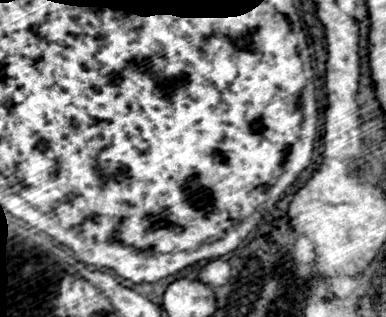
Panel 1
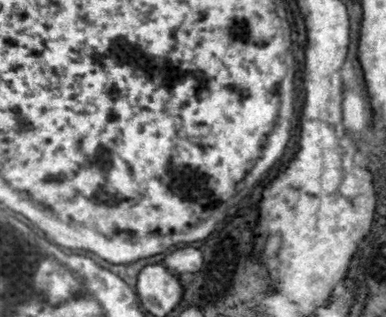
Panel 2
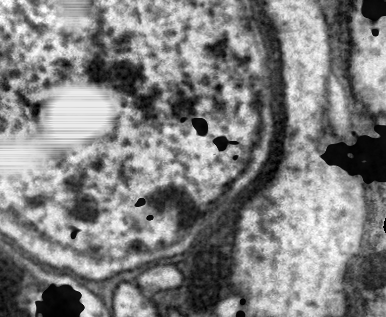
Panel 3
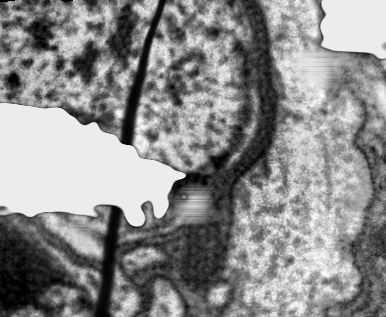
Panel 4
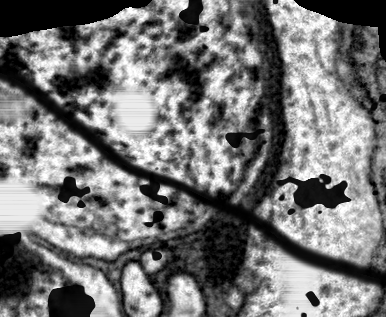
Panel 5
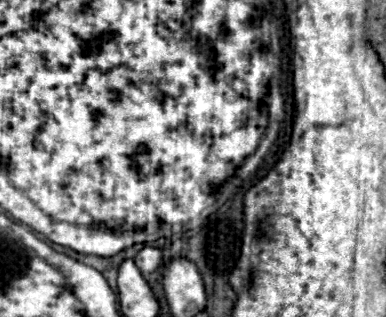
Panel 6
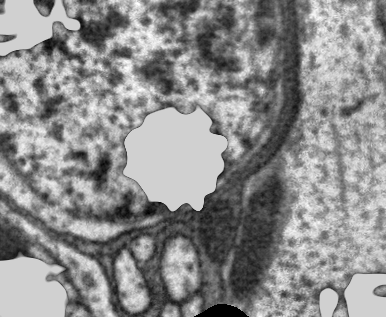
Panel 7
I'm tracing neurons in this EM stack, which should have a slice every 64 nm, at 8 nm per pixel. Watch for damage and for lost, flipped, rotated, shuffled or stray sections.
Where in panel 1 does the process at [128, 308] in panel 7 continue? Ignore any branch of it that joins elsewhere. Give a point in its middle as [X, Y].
[189, 304]

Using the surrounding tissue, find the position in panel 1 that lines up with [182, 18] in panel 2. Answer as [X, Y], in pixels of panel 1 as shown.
[194, 33]

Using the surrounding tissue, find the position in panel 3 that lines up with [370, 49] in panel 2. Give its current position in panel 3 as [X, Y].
[351, 67]

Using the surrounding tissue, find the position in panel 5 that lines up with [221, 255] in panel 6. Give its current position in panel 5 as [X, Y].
[221, 257]

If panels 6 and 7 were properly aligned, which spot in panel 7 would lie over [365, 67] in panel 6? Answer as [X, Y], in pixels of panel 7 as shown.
[372, 55]

